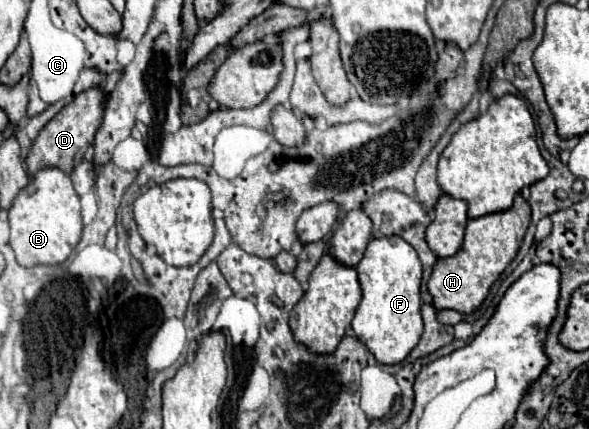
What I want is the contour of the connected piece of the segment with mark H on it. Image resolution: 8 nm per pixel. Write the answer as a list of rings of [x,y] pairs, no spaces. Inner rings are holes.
[[[516,195],[514,205],[508,211],[490,213],[468,221],[462,249],[452,257],[438,259],[432,277],[428,281],[428,291],[434,299],[434,307],[438,309],[440,323],[456,325],[462,321],[460,313],[474,313],[486,301],[494,281],[518,255],[528,225],[530,225],[530,205],[524,201],[522,195]],[[442,309],[454,309],[454,311],[442,311]]]

